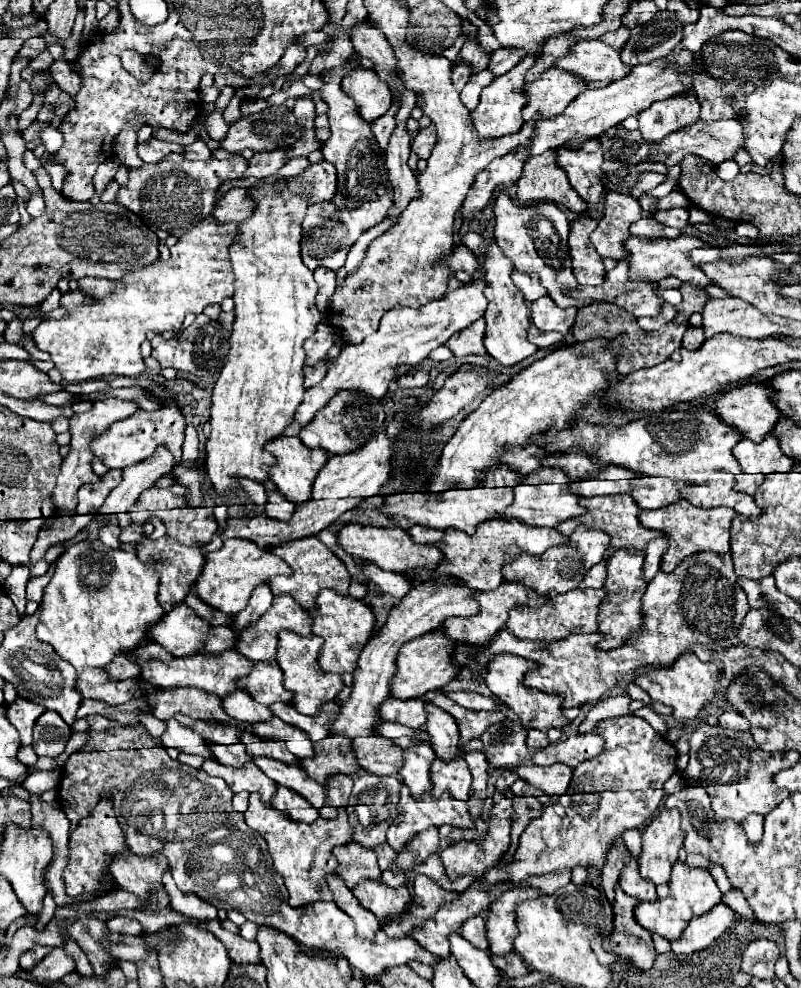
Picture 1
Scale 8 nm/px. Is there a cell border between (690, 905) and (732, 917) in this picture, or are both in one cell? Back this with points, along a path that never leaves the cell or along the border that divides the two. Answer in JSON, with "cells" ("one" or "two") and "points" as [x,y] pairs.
{"cells":"two","points":[[671,942],[682,938],[682,933],[686,930],[686,927],[689,927],[692,919],[705,915],[714,905],[721,903]]}

